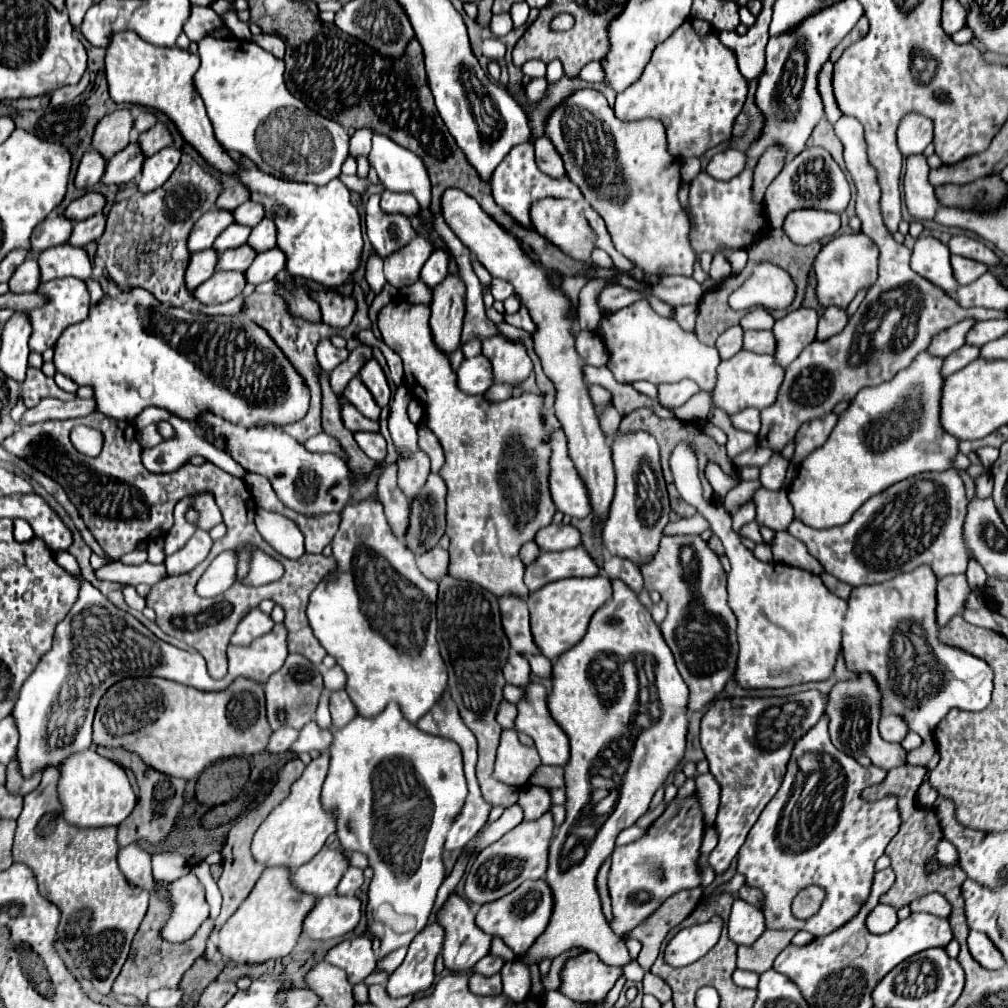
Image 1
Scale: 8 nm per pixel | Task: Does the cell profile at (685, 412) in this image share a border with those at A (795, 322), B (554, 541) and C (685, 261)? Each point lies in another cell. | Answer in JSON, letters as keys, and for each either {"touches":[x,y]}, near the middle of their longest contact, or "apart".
{"A":"apart","B":"apart","C":"apart"}

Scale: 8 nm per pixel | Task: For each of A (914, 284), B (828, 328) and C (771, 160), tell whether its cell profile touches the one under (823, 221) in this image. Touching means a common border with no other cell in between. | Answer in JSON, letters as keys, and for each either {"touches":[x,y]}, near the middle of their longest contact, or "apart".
{"A":"apart","B":"apart","C":"apart"}

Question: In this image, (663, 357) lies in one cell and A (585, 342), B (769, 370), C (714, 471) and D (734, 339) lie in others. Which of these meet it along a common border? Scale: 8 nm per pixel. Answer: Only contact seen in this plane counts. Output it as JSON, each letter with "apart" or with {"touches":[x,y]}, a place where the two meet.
{"A":{"touches":[604,346]},"B":{"touches":[716,378]},"C":"apart","D":{"touches":[718,352]}}

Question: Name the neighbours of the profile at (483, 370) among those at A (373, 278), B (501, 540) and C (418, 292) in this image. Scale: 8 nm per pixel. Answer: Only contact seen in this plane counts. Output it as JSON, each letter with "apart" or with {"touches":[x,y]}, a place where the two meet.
{"A":"apart","B":{"touches":[463,391]},"C":"apart"}

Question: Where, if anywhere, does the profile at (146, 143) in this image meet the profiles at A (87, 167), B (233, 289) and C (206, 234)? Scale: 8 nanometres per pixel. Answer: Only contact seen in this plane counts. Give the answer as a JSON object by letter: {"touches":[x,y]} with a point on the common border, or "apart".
{"A":"apart","B":"apart","C":"apart"}

